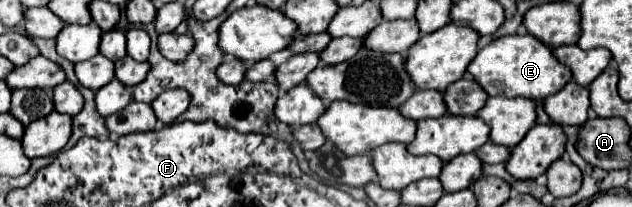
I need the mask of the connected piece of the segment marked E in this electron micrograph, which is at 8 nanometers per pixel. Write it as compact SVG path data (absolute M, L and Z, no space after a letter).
M509 35L493 39L489 45L479 49L467 71L487 91L487 95L527 99L545 99L561 91L561 87L565 87L565 83L571 79L569 67L561 65L553 57L551 47L545 47L533 35Z

